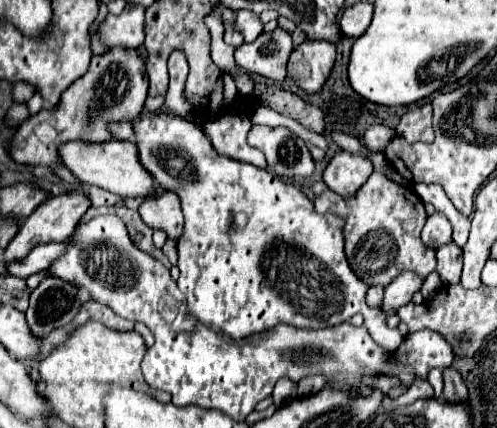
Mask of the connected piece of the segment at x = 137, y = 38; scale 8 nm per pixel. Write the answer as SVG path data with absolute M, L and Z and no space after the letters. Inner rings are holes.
M128 5L120 15L108 15L98 33L108 49L114 45L138 49L144 43L144 7Z

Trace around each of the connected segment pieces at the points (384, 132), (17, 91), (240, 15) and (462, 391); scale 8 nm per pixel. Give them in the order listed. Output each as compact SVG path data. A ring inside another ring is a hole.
M372 125L366 133L364 133L364 139L368 143L368 147L372 151L380 151L382 145L386 145L390 139L394 137L394 129L386 127L386 125Z
M18 83L18 85L12 87L12 99L14 99L14 103L28 103L28 99L32 95L34 95L34 89L30 89L28 85Z
M242 9L236 13L236 21L238 21L238 27L242 29L242 35L244 35L244 41L250 43L262 33L264 29L264 23L260 19L260 15L248 11L248 9Z
M452 367L444 371L444 401L446 403L466 403L468 401L468 389L460 373Z

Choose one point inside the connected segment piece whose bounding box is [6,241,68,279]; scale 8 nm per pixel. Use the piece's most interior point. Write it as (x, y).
(38, 259)

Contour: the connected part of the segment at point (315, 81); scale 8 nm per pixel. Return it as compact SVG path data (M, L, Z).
M306 39L294 47L288 61L288 77L306 93L316 93L326 83L336 63L336 45L330 41Z

